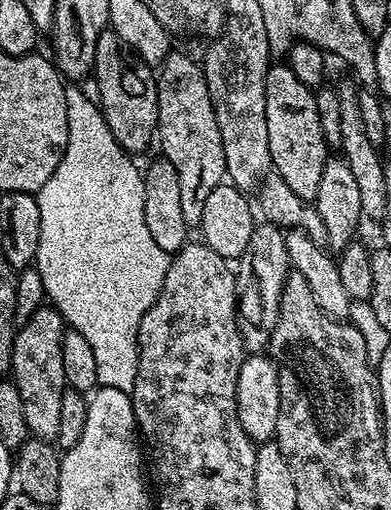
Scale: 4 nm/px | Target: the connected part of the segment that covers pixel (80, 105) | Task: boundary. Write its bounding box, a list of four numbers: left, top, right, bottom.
[34,86,171,393]

